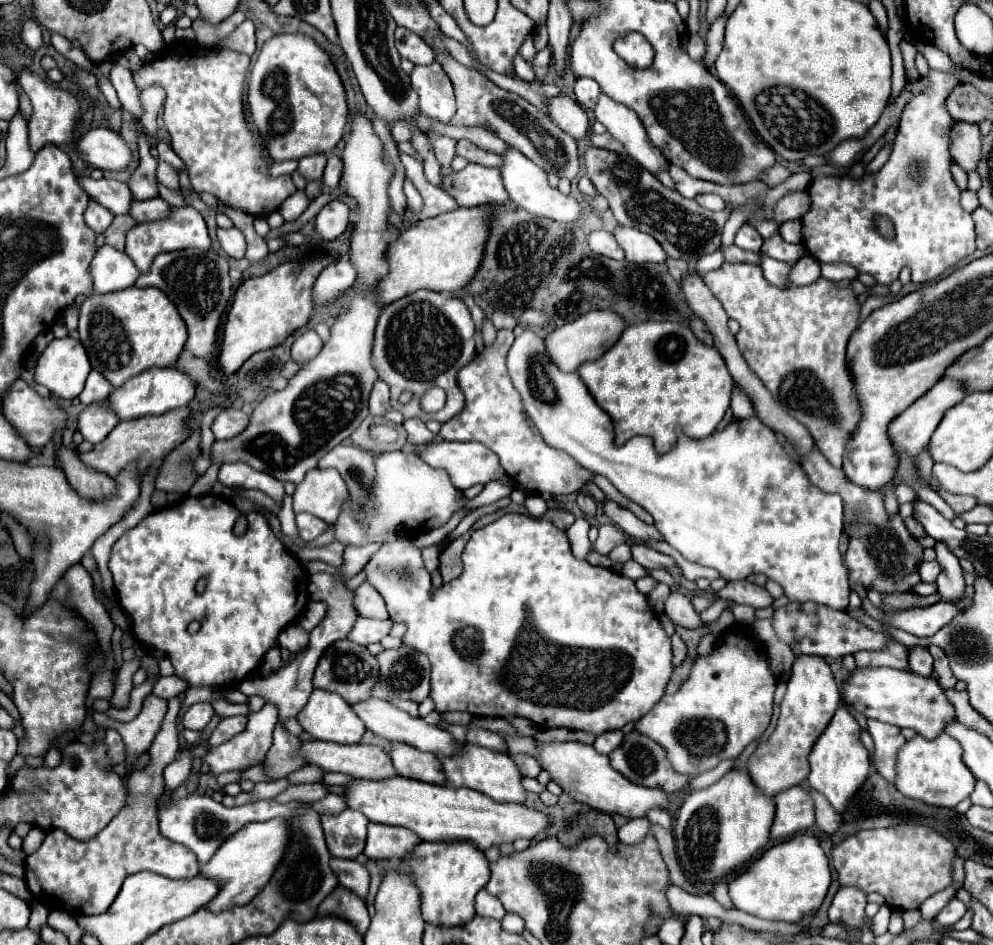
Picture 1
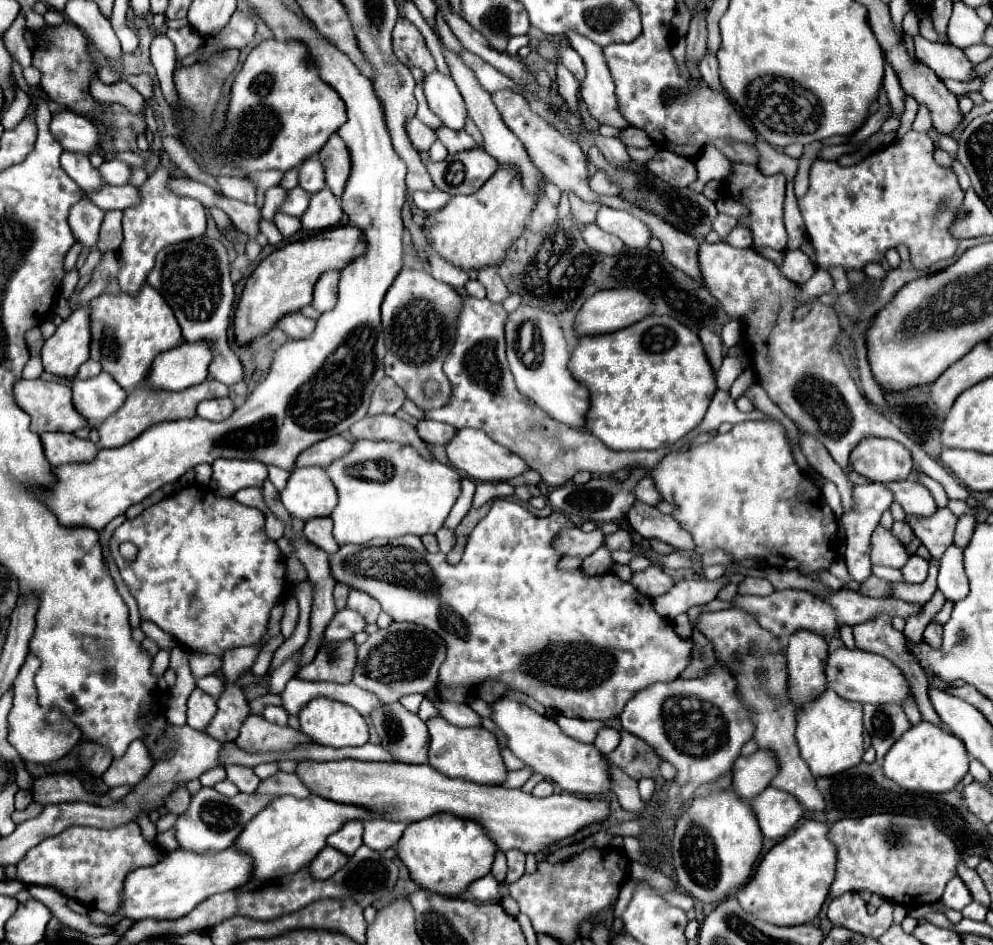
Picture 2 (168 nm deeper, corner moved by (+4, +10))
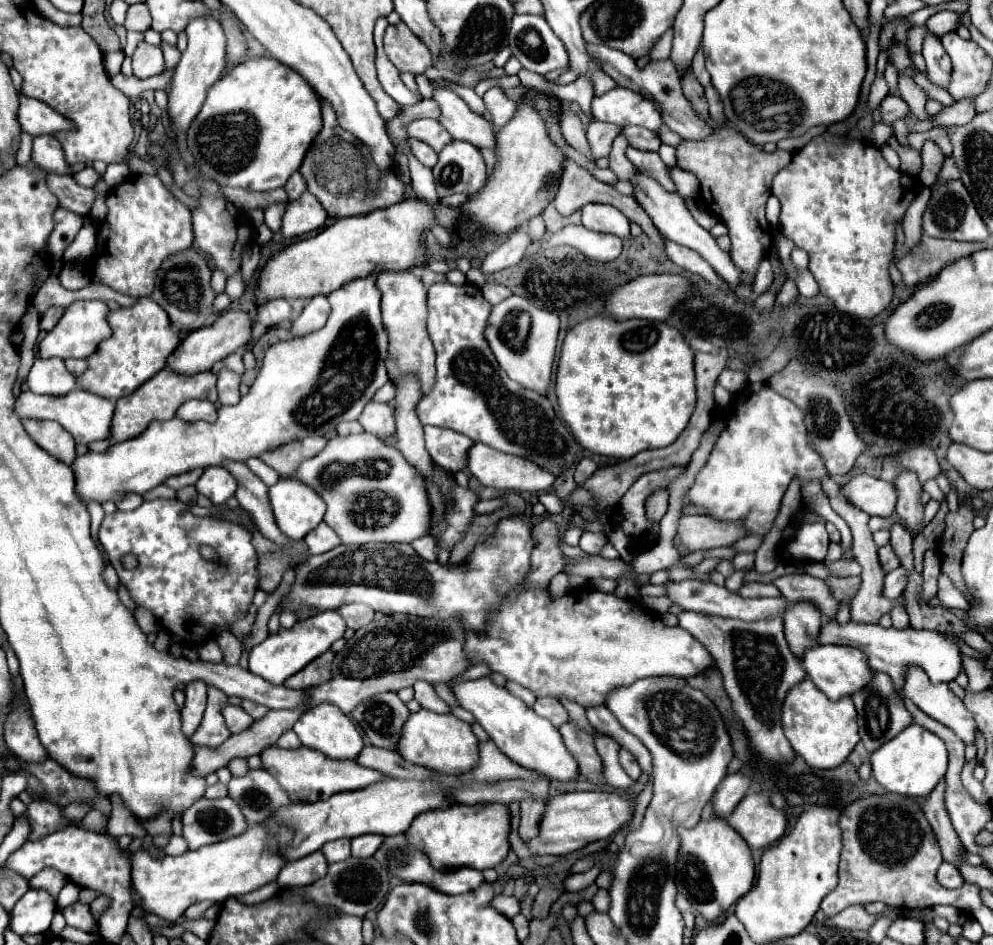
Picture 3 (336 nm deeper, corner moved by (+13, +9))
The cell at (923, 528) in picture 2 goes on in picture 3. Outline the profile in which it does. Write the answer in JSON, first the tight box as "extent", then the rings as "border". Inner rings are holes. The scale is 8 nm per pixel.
{"extent":[894,473,924,533],"border":[[[900,473],[900,477],[894,481],[900,497],[896,503],[896,515],[904,521],[904,527],[910,533],[916,533],[924,527],[924,507],[920,503],[922,485],[918,483],[914,473]]]}

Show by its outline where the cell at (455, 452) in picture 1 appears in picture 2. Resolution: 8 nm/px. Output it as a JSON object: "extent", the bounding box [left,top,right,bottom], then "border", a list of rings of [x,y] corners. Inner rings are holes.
{"extent":[445,428,531,482],"border":[[[473,428],[459,430],[457,436],[445,446],[445,452],[453,466],[457,466],[463,474],[467,474],[469,478],[479,480],[479,482],[503,482],[503,480],[521,476],[531,470],[525,464],[525,460],[521,460],[517,454],[509,452],[509,448],[503,448],[501,444],[497,444],[495,440],[485,436],[485,432],[473,430]]]}

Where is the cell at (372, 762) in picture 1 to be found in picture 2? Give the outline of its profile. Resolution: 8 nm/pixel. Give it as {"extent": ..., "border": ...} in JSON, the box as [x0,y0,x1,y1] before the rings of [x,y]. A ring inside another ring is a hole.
{"extent":[235,714,311,752],"border":[[[249,714],[247,720],[243,722],[241,726],[241,734],[239,738],[235,740],[235,744],[245,750],[245,752],[265,752],[265,750],[291,750],[295,746],[303,746],[303,744],[309,744],[311,740],[301,732],[301,730],[293,730],[291,726],[277,726],[277,724],[269,724],[263,716],[255,716],[255,714]]]}

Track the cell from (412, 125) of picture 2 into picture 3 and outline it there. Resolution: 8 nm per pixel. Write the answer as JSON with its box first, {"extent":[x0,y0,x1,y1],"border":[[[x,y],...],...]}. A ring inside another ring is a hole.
{"extent":[408,139,438,167],"border":[[[408,139],[410,143],[410,149],[412,149],[412,155],[424,163],[426,167],[432,167],[436,161],[438,161],[438,155],[434,153],[434,149],[430,145],[426,145],[424,141],[418,141],[418,139]]]}

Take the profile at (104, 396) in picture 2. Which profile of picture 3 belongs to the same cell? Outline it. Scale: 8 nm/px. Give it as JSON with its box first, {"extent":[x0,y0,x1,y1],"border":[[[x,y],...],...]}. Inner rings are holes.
{"extent":[26,357,78,395],"border":[[[36,357],[26,383],[32,393],[40,393],[40,395],[66,395],[78,389],[76,377],[68,373],[68,369],[64,367],[64,361],[60,359],[44,361]]]}

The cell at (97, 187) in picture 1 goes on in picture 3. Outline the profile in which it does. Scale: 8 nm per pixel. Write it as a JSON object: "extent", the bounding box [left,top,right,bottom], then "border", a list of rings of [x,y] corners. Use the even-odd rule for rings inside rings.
{"extent":[32,137,74,175],"border":[[[34,137],[34,147],[32,147],[32,159],[44,167],[48,173],[56,175],[74,175],[72,167],[68,165],[64,157],[62,145],[54,137]]]}

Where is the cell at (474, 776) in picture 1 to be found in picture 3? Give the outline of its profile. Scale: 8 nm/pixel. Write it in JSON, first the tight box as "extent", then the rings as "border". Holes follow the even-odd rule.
{"extent":[398,709,480,777],"border":[[[420,709],[418,713],[410,715],[404,725],[404,737],[400,741],[398,753],[416,765],[456,777],[472,771],[480,759],[478,739],[468,723],[456,719],[454,715],[438,715],[428,709]]]}

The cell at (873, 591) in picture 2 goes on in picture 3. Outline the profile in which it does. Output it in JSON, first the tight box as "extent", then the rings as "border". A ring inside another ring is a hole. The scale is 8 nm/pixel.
{"extent":[826,577,862,601],"border":[[[830,577],[826,585],[830,585],[838,601],[852,601],[860,589],[860,581],[862,581],[860,577]]]}

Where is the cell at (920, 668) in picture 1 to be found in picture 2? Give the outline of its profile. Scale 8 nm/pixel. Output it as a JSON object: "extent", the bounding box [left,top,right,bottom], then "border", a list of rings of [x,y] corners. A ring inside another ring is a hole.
{"extent":[903,592,945,642],"border":[[[937,592],[937,594],[923,606],[923,610],[921,610],[917,616],[909,616],[907,626],[905,626],[905,630],[903,630],[905,638],[911,640],[911,642],[921,642],[921,640],[923,640],[923,630],[925,630],[925,626],[935,618],[935,614],[943,608],[943,604],[945,604],[945,596],[943,596],[941,592]]]}

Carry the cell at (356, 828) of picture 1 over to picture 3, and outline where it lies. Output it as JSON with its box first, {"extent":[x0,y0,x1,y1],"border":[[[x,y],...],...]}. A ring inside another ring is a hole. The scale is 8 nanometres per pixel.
{"extent":[320,837,350,863],"border":[[[344,837],[344,839],[330,841],[330,843],[326,843],[320,851],[326,855],[326,859],[328,859],[330,863],[344,861],[344,859],[348,859],[348,857],[350,857],[350,839],[348,839],[348,837]]]}

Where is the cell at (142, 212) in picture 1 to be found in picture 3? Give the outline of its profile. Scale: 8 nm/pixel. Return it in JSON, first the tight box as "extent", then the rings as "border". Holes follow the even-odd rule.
{"extent":[48,175,96,217],"border":[[[48,175],[48,187],[52,189],[52,193],[58,197],[60,207],[70,209],[74,213],[80,213],[84,217],[90,215],[92,211],[92,203],[96,199],[96,191],[90,187],[82,187],[76,185],[76,181],[68,175],[68,177],[54,177]]]}

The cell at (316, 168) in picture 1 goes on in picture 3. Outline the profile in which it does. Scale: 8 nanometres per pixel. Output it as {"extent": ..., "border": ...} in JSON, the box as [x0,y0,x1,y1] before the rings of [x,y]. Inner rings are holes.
{"extent":[284,171,306,201],"border":[[[296,171],[296,173],[290,175],[290,179],[288,179],[288,183],[284,185],[284,189],[286,189],[286,193],[288,193],[288,197],[290,197],[292,201],[298,199],[298,197],[306,191],[306,181],[304,181],[304,177],[300,175],[300,171]]]}

